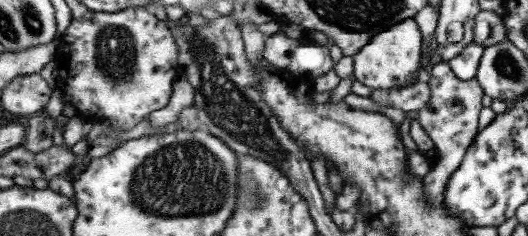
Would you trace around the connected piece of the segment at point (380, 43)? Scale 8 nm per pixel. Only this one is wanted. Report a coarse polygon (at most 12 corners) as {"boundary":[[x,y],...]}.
{"boundary":[[413,18],[373,36],[355,56],[371,90],[415,86],[421,30]]}

